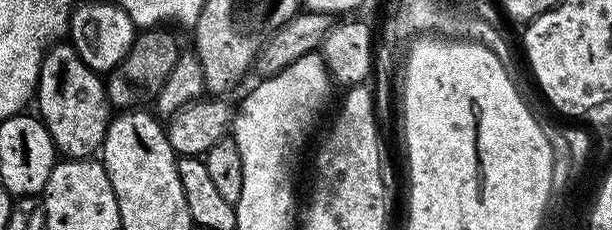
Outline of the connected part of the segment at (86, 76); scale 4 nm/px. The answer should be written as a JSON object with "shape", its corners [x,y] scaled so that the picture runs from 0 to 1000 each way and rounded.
{"shape":[[[100,174],[80,200],[77,226],[72,230],[72,257],[65,283],[65,357],[59,370],[56,443],[57,457],[65,457],[62,509],[82,574],[93,657],[106,691],[150,687],[155,652],[158,665],[168,639],[180,526],[180,491],[176,496],[180,448],[173,357],[158,309],[150,304],[137,274],[134,243],[127,243],[124,204],[118,196],[116,178]]]}

